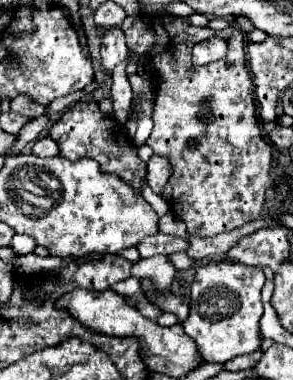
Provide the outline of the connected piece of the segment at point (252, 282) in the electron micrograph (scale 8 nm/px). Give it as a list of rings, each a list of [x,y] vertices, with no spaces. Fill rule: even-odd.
[[[211,262],[197,268],[191,288],[191,312],[183,322],[183,330],[203,352],[203,360],[223,364],[233,356],[251,354],[261,348],[259,320],[263,316],[263,282],[265,274],[261,268],[245,266],[239,262]],[[199,308],[203,308],[203,316],[199,314]]]

